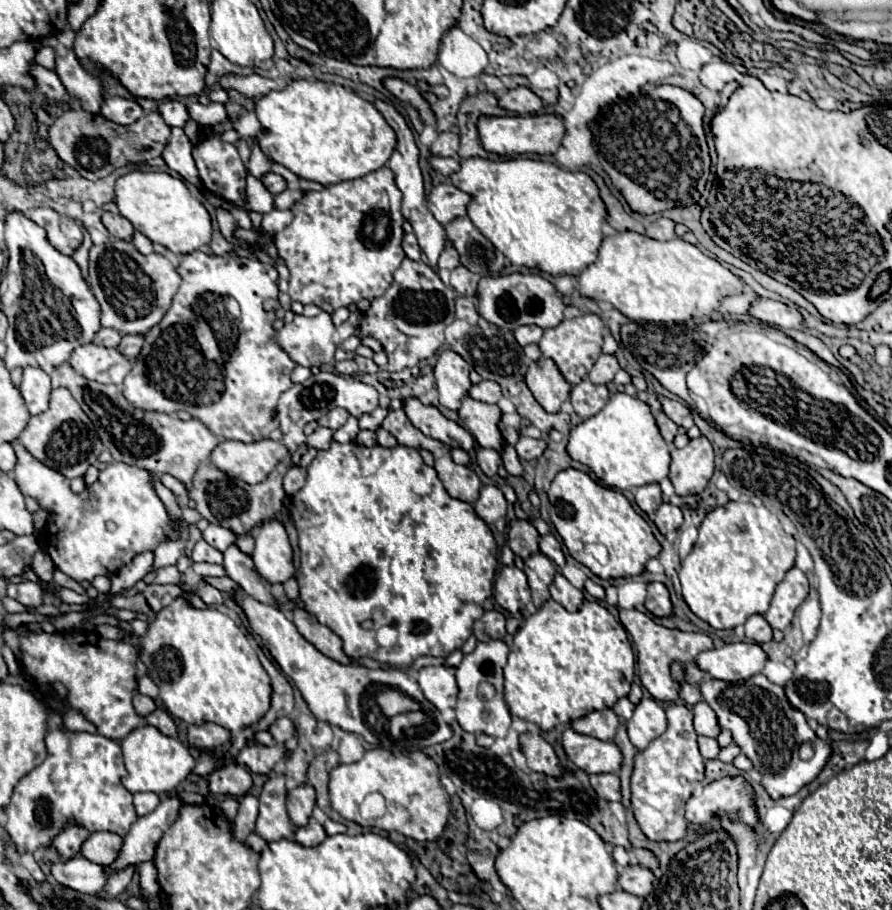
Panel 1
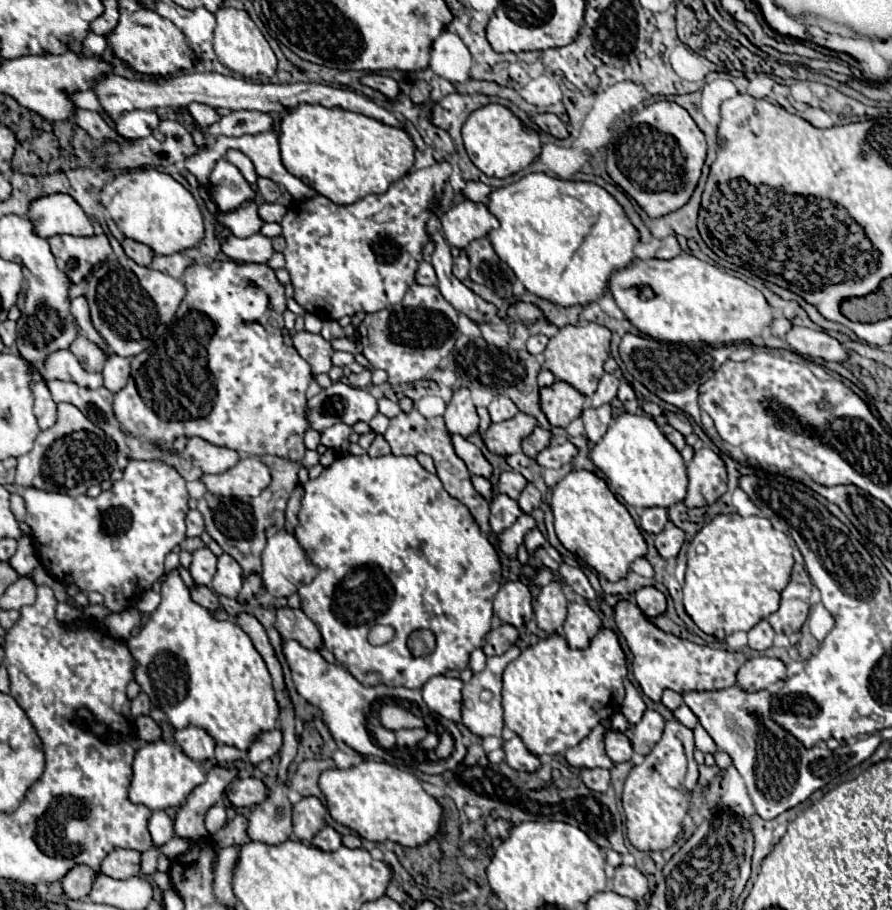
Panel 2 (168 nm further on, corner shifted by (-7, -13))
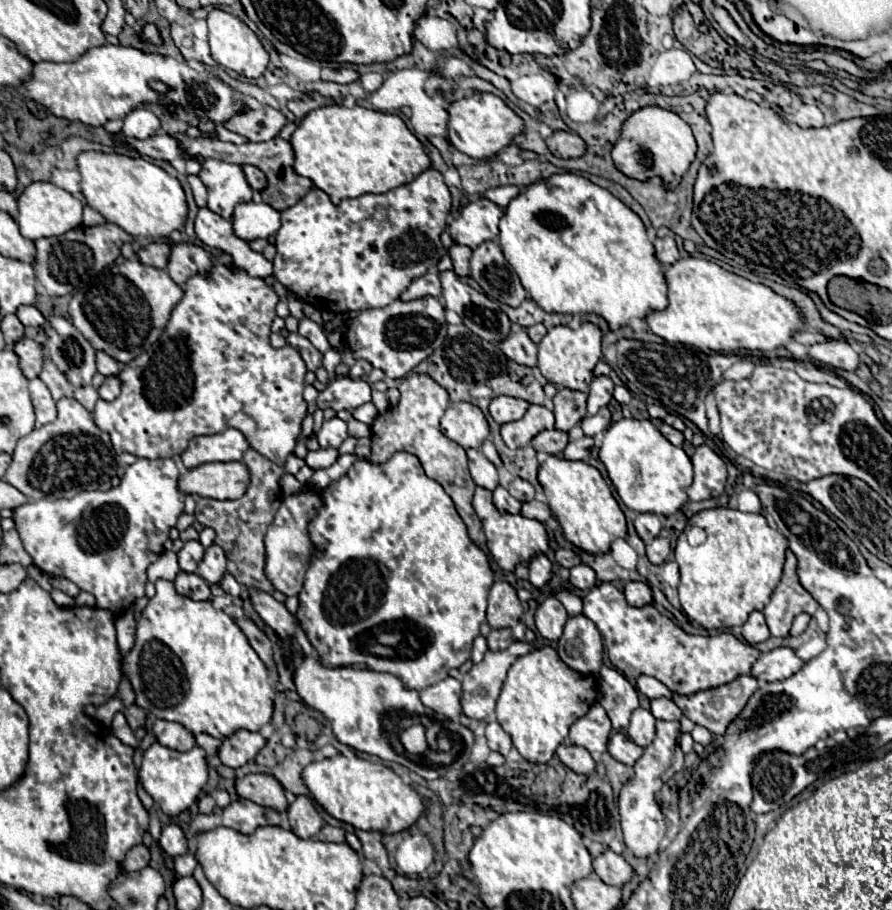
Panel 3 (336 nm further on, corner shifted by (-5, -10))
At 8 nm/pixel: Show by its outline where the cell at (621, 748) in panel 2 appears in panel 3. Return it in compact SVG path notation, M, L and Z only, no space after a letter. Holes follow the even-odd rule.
M614 732L610 736L610 742L608 742L608 752L612 758L616 758L618 762L626 764L626 766L632 766L640 756L642 756L642 748L638 744L634 744L624 732Z

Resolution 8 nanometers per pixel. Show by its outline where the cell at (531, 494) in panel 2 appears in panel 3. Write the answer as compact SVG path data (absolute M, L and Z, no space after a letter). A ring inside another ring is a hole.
M538 500L524 502L524 504L522 504L522 514L524 514L526 518L534 518L534 520L540 520L540 522L546 522L546 520L552 516L548 504L538 502Z

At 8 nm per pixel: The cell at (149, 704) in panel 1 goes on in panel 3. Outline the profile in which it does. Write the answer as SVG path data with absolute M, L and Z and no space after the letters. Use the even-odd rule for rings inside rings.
M122 678L120 688L118 688L118 694L116 694L116 696L118 696L118 698L122 698L126 706L132 706L132 704L134 704L136 694L134 694L134 690L132 690L132 684L130 684L126 678Z

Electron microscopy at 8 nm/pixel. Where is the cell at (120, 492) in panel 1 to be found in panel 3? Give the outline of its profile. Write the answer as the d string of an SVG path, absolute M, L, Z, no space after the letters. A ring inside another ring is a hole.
M138 458L126 468L120 486L108 492L78 492L74 498L30 500L18 506L16 530L42 572L72 580L80 590L94 594L98 608L118 614L144 596L146 568L160 558L170 528L184 512L178 478L172 458Z

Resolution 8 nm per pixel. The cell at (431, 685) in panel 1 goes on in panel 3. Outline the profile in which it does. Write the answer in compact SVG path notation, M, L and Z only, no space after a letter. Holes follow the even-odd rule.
M448 676L428 686L424 692L420 692L420 700L424 706L432 708L434 712L444 714L448 718L456 718L462 714L460 694L462 694L462 684L456 678Z

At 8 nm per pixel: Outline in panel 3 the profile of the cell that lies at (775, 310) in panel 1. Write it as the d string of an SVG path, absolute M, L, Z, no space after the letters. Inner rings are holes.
M830 340L830 342L818 342L808 346L810 358L814 358L820 364L826 364L830 368L842 368L842 370L856 370L860 364L858 354L846 340Z

